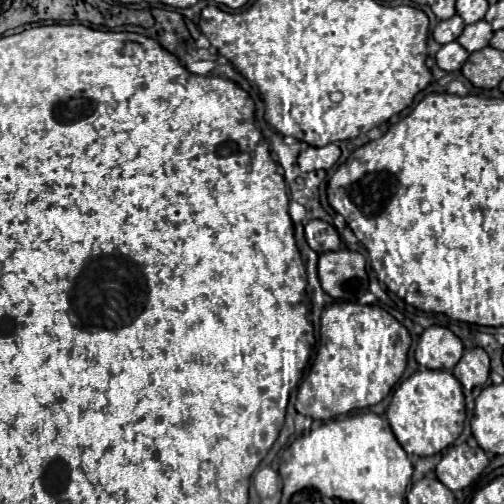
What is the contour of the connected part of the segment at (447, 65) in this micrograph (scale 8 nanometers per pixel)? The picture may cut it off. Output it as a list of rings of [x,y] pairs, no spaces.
[[[450,42],[450,44],[444,44],[438,54],[436,54],[436,62],[442,70],[446,72],[456,72],[464,66],[464,62],[468,60],[468,52],[458,44],[458,42]]]

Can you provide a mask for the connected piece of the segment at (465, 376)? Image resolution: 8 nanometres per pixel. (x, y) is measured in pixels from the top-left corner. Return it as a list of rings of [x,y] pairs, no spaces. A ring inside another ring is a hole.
[[[482,348],[464,350],[464,356],[454,366],[452,374],[460,380],[466,392],[472,392],[476,386],[486,384],[490,374],[490,358]]]

